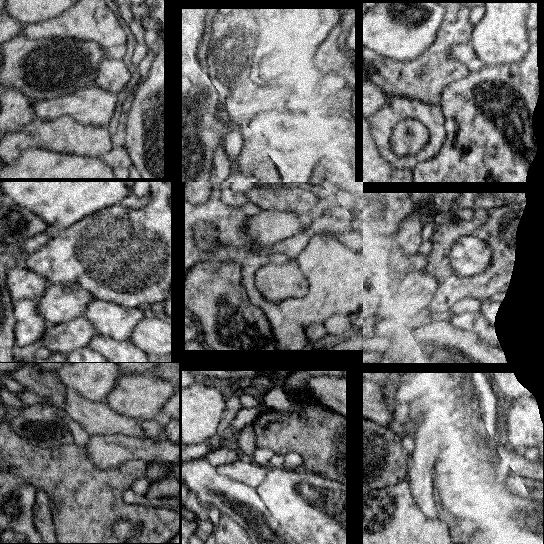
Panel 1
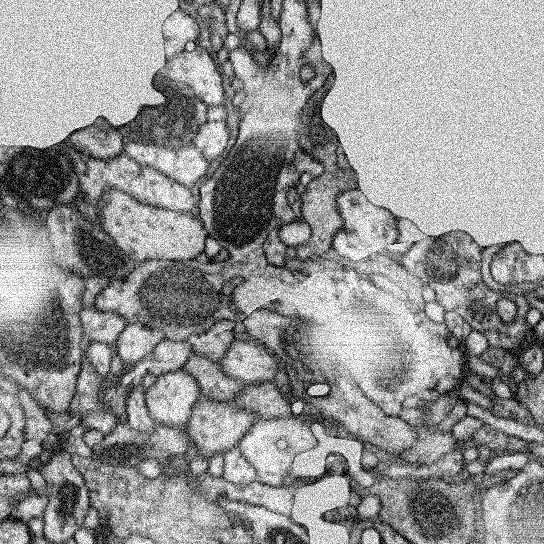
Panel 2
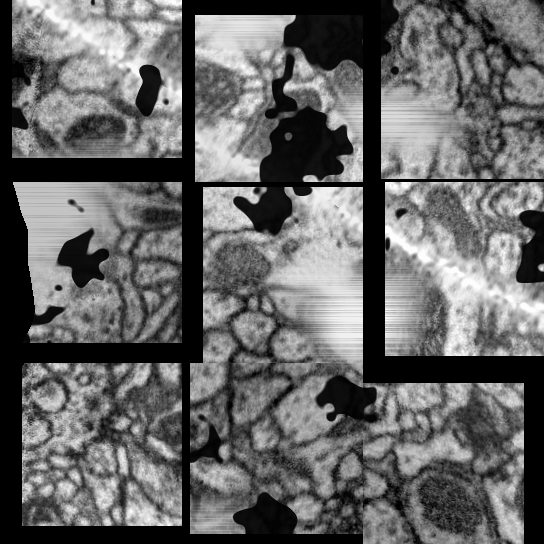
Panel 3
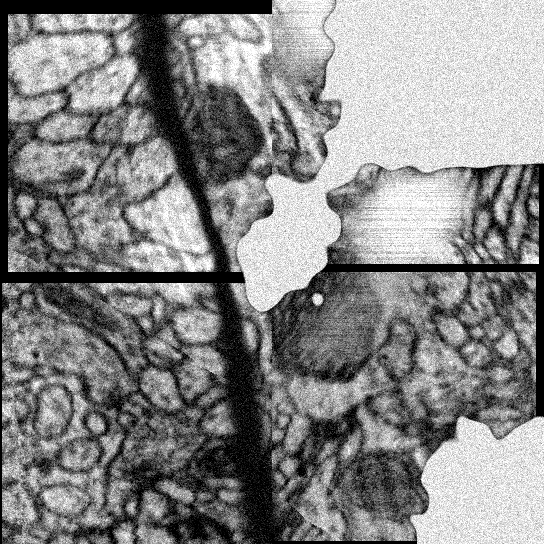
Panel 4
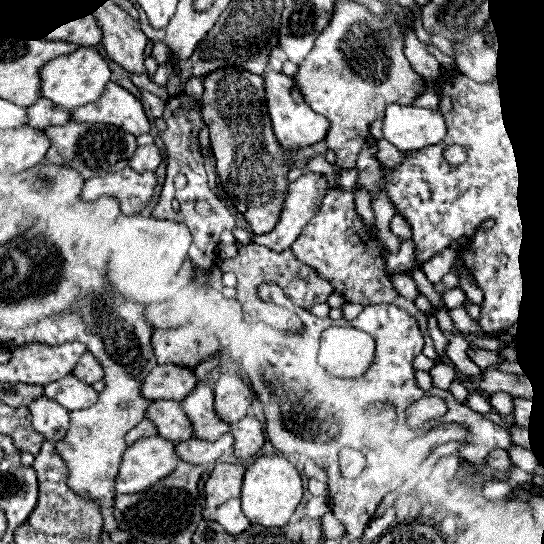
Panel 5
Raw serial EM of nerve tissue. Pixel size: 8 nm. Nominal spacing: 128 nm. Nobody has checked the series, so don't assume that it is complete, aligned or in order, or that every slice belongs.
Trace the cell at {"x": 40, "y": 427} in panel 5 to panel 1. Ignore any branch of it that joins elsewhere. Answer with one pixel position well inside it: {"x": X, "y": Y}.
{"x": 97, "y": 418}

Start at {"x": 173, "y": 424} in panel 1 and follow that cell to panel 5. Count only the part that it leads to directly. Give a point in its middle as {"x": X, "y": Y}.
{"x": 231, "y": 517}

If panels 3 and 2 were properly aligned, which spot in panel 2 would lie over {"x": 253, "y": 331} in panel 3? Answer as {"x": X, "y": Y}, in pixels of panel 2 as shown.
{"x": 221, "y": 341}

